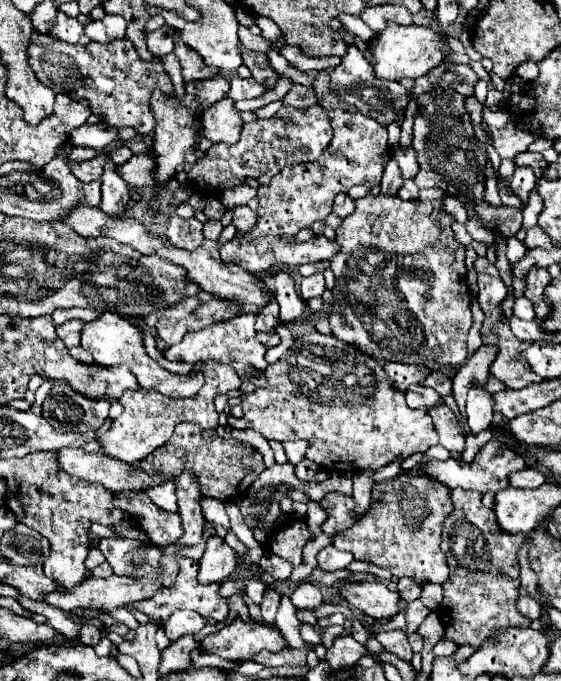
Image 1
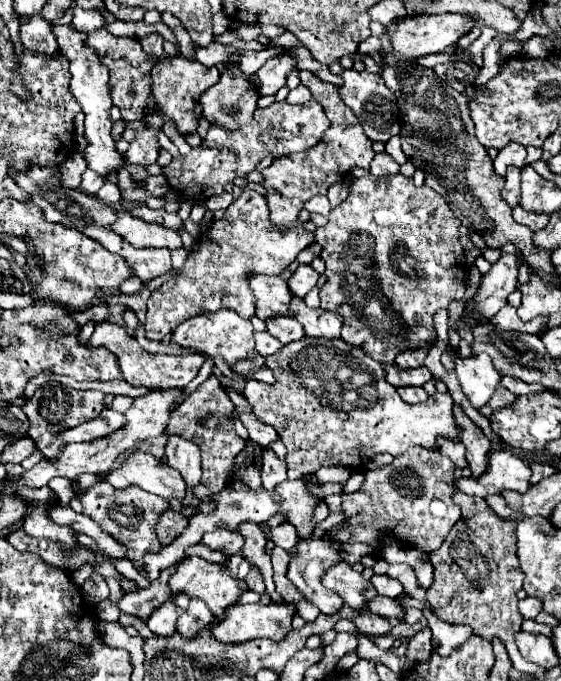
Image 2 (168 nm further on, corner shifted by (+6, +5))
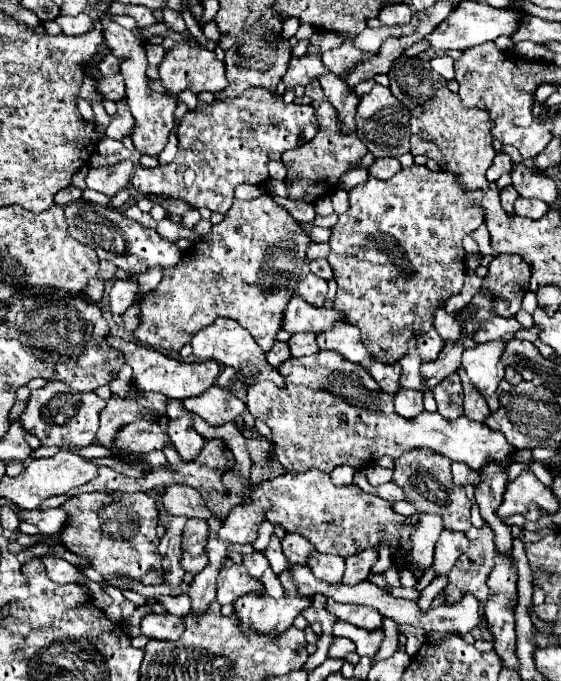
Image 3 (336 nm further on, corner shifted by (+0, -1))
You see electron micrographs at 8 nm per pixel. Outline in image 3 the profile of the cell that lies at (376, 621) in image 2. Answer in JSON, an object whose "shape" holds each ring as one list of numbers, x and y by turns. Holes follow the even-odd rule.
{"shape":[[328,597,326,599,326,611,336,615,336,619,342,619,346,623,352,623,352,625,368,629,368,631,382,627,382,615,374,607,346,605,346,603,338,603,332,597]]}

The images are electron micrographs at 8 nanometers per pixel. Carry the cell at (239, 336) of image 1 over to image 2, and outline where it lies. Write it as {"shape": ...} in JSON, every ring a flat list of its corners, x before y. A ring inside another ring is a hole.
{"shape":[[226,309,222,313,203,313,192,319,181,323,173,332,172,340,180,346,196,351,204,351,206,355,212,357,214,365,220,369,222,375,230,377,232,381,266,381,272,383,272,369,266,367,264,357,256,351,254,347,254,337,252,337,252,323,244,317,240,317,236,311],[198,331,198,335,196,335],[200,343,200,347,198,347]]}

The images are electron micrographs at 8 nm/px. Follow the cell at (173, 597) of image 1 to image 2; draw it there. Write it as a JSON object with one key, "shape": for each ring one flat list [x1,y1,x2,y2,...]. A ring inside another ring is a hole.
{"shape":[[184,557,168,585,172,589,172,597,186,593,188,597,202,599,218,619,226,607,234,605,242,595,226,567,200,557]]}

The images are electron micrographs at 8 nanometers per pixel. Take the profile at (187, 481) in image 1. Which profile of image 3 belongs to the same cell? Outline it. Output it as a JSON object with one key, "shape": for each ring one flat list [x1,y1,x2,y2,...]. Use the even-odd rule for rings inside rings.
{"shape":[[192,417,170,419,168,421,168,435,184,461,192,461,200,453,200,447,204,445,204,437,196,433]]}

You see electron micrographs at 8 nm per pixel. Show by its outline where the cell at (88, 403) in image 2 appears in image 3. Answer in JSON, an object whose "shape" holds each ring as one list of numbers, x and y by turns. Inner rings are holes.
{"shape":[[46,381,44,387,34,389,24,413,20,415,22,427,36,435,42,445,58,445,58,447,86,447,94,443,96,431,98,431,98,415,104,409,104,399,100,399,96,393,78,393,72,391,66,383,60,381]]}

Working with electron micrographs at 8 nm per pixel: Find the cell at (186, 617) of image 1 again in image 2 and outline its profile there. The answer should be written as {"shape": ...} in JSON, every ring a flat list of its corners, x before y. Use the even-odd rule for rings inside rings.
{"shape":[[166,601,162,607,158,607,152,615,150,615,150,621,146,621,148,629,158,635,158,637,170,637,174,635,174,625,176,625,176,619,182,615,182,609,176,607,172,601]]}

